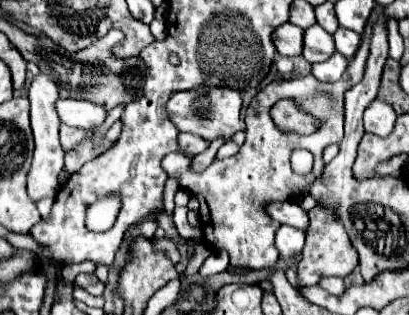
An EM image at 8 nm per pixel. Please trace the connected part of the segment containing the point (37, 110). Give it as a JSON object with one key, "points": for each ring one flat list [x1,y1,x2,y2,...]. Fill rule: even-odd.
{"points":[[35,75,29,85,29,101,31,101,31,129,35,137,35,155,31,169,27,173,27,193,33,201,43,197,55,197,59,191,57,175,63,167,63,149,59,143,59,115,55,111,55,103,59,101,59,87,47,75]]}

